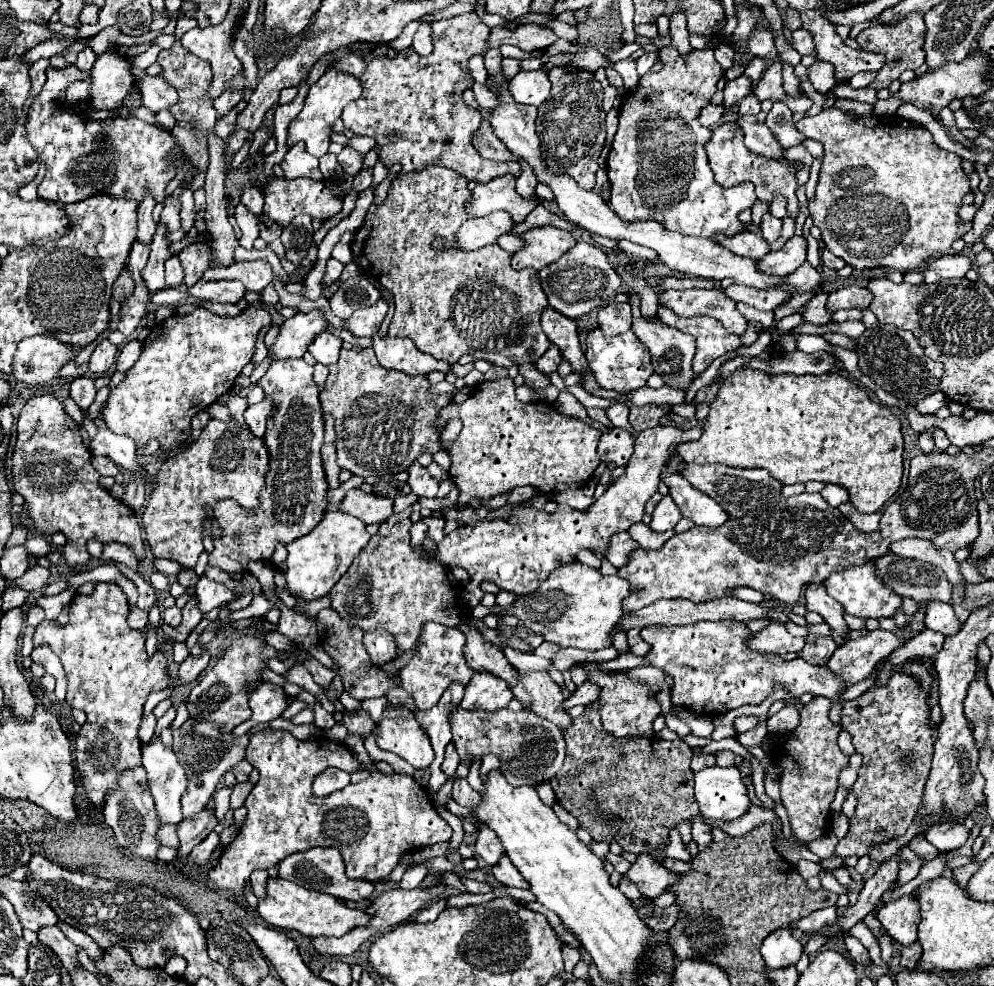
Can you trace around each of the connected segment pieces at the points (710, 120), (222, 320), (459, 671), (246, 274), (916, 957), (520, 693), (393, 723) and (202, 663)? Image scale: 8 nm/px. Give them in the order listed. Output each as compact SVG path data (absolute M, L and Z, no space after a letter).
M708 103L708 105L700 111L698 121L700 121L704 127L714 127L714 125L720 121L722 113L724 113L724 107L722 107L722 105L712 105L712 103Z
M250 305L238 317L220 317L206 309L198 309L192 315L172 315L170 319L160 321L146 337L144 351L126 379L110 391L110 397L102 407L104 423L116 435L128 435L134 439L136 445L148 445L148 441L158 439L162 449L178 449L180 441L184 441L190 431L190 419L234 387L242 367L254 357L260 329L268 325L270 313L262 305Z
M438 623L422 625L422 633L414 647L414 657L398 673L402 679L402 687L412 695L416 709L424 709L424 711L432 709L452 683L460 683L460 685L470 683L474 671L468 667L464 659L464 647L466 647L466 635L456 627L446 627Z
M236 261L230 267L210 267L202 279L238 279L248 291L262 291L272 281L268 261Z
M916 941L916 943L910 945L910 947L902 947L902 945L894 943L894 947L900 951L900 965L906 967L906 969L916 969L916 963L920 961L920 955L922 955L920 943Z
M528 673L520 675L520 679L522 683L512 693L522 705L530 703L532 713L552 721L562 731L572 725L572 717L564 707L562 691L546 673Z
M412 711L400 715L384 715L378 723L378 747L406 759L414 769L424 769L432 763L434 751L428 735L416 723Z
M204 651L200 657L192 657L192 655L190 655L190 657L188 657L186 661L182 661L180 667L178 667L178 683L180 683L182 687L194 683L194 681L198 679L198 675L206 669L208 661L210 661L210 655L208 655L206 651Z

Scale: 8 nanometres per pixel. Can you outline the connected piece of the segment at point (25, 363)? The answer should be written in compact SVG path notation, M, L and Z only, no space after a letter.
M50 335L26 337L16 347L12 377L26 385L48 383L76 353L78 349L74 345L62 343Z

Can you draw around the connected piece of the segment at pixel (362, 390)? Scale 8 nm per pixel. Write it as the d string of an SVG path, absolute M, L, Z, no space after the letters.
M342 349L338 363L330 365L330 375L320 391L320 403L322 413L334 417L334 429L336 429L336 451L338 451L338 465L342 469L348 469L354 475L370 477L370 475L386 475L386 473L400 473L406 471L422 453L436 453L440 451L438 435L434 435L434 429L430 423L434 421L434 415L452 401L450 393L434 395L428 391L430 381L426 375L408 375L394 369L384 369L374 349Z

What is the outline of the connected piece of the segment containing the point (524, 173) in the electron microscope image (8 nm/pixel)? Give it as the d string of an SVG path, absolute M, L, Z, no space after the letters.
M518 161L520 163L520 177L516 179L516 191L524 197L530 197L534 195L534 187L536 187L536 177L534 177L534 171L524 163L524 161Z

